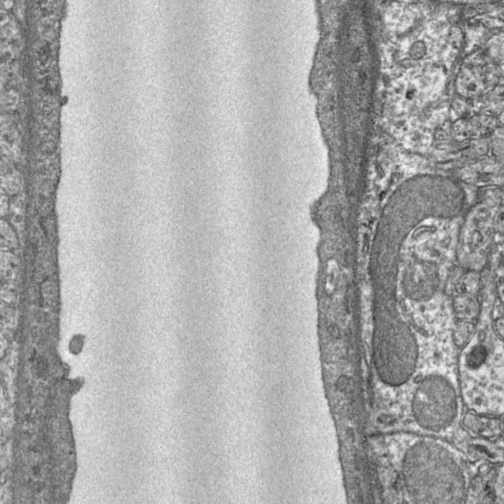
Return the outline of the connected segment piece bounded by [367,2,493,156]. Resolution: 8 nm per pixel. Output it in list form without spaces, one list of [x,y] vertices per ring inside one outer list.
[[[436,2],[434,10],[409,33],[384,39],[380,35],[380,19],[368,12],[370,38],[376,58],[376,73],[372,91],[372,123],[392,136],[406,151],[430,156],[437,147],[435,131],[444,122],[453,117],[452,100],[456,93],[454,79],[454,94],[449,100],[449,79],[452,72],[458,72],[462,60],[474,50],[485,46],[493,33],[480,23],[469,23],[462,19],[462,6],[448,2]]]

